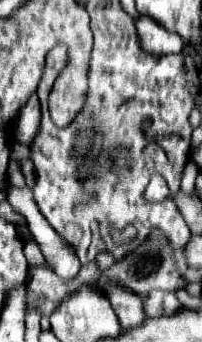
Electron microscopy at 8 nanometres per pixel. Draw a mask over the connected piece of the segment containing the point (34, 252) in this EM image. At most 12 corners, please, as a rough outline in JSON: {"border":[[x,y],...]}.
{"border":[[26,244],[30,266],[44,262],[44,256],[36,244]]}

